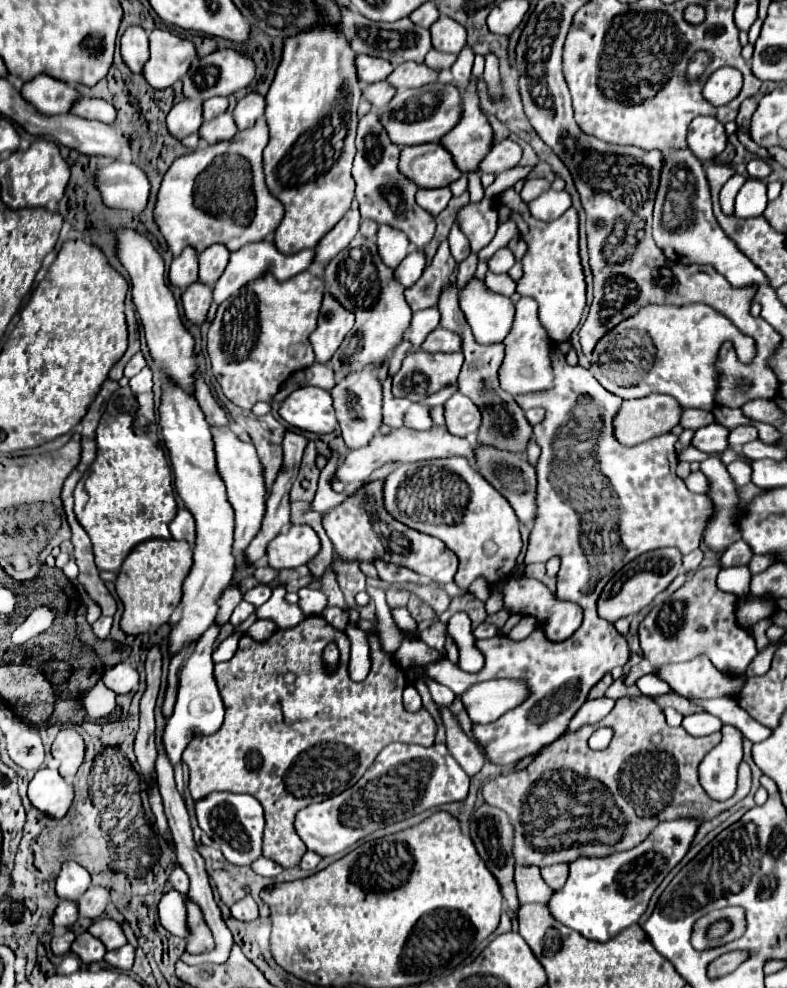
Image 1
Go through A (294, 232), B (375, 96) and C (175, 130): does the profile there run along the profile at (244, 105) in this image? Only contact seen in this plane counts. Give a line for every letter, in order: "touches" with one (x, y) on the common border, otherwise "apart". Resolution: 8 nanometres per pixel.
A: touches (264, 106)
B: apart
C: apart

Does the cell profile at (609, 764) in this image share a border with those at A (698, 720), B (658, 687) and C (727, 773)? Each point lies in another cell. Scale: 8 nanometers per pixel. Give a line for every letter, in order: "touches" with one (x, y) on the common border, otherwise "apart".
A: touches (697, 736)
B: touches (647, 695)
C: touches (704, 788)

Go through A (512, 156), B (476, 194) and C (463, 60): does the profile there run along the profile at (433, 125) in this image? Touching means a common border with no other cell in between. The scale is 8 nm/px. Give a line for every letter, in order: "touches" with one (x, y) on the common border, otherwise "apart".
A: apart
B: apart
C: touches (455, 83)

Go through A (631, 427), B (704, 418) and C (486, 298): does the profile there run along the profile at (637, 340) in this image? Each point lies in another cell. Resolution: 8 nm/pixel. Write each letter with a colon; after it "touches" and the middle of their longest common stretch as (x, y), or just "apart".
A: touches (657, 393)
B: touches (698, 408)
C: apart

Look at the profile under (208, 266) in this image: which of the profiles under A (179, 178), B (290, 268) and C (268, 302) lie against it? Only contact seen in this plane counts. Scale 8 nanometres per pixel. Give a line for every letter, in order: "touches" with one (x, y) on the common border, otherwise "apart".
A: touches (217, 243)
B: touches (224, 270)
C: apart

